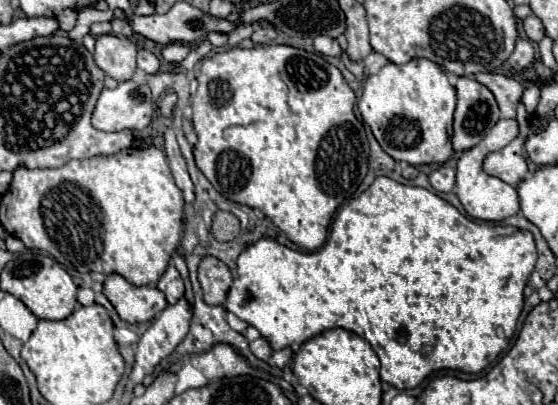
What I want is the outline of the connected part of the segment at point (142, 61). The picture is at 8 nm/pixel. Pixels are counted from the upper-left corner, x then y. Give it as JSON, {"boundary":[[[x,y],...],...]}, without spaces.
{"boundary":[[[138,50],[138,68],[146,74],[156,74],[160,70],[160,60],[150,50]]]}

